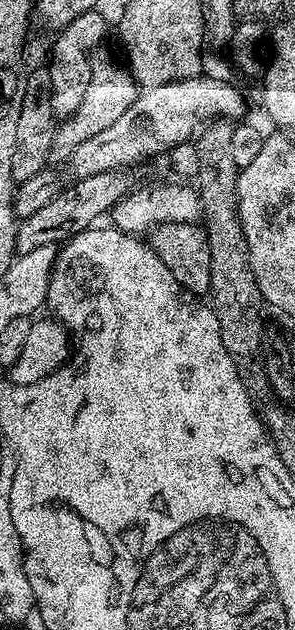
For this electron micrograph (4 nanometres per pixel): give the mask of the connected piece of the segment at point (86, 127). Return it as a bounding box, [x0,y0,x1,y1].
[50,48,141,164]

